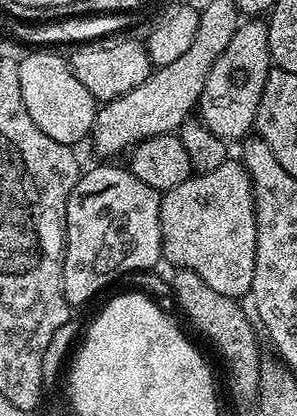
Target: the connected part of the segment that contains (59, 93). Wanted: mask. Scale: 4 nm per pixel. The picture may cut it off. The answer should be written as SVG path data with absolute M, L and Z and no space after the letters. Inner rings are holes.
M29 50L25 57L20 57L17 69L19 70L19 90L23 94L23 106L27 106L27 114L31 114L31 122L47 134L47 138L55 138L55 142L63 142L70 146L77 146L81 139L88 137L93 130L93 123L97 121L98 101L75 78L73 67L69 65L64 55L60 56L57 50Z

